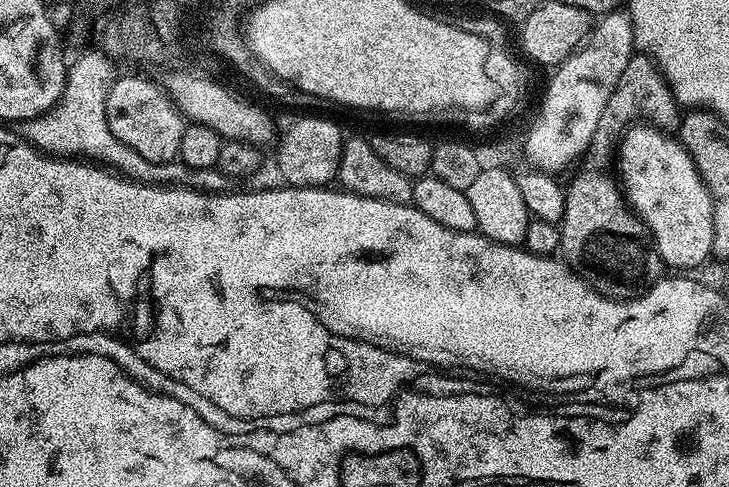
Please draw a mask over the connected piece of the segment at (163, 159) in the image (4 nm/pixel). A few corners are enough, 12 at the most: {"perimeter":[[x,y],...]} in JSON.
{"perimeter":[[117,75],[106,122],[150,162],[180,155],[186,117],[161,85]]}

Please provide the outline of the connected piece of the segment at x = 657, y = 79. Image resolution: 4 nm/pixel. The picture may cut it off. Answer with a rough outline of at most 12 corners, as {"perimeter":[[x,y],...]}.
{"perimeter":[[633,54],[567,183],[559,255],[594,291],[631,300],[665,275],[648,227],[607,172],[633,122],[682,106]]}

